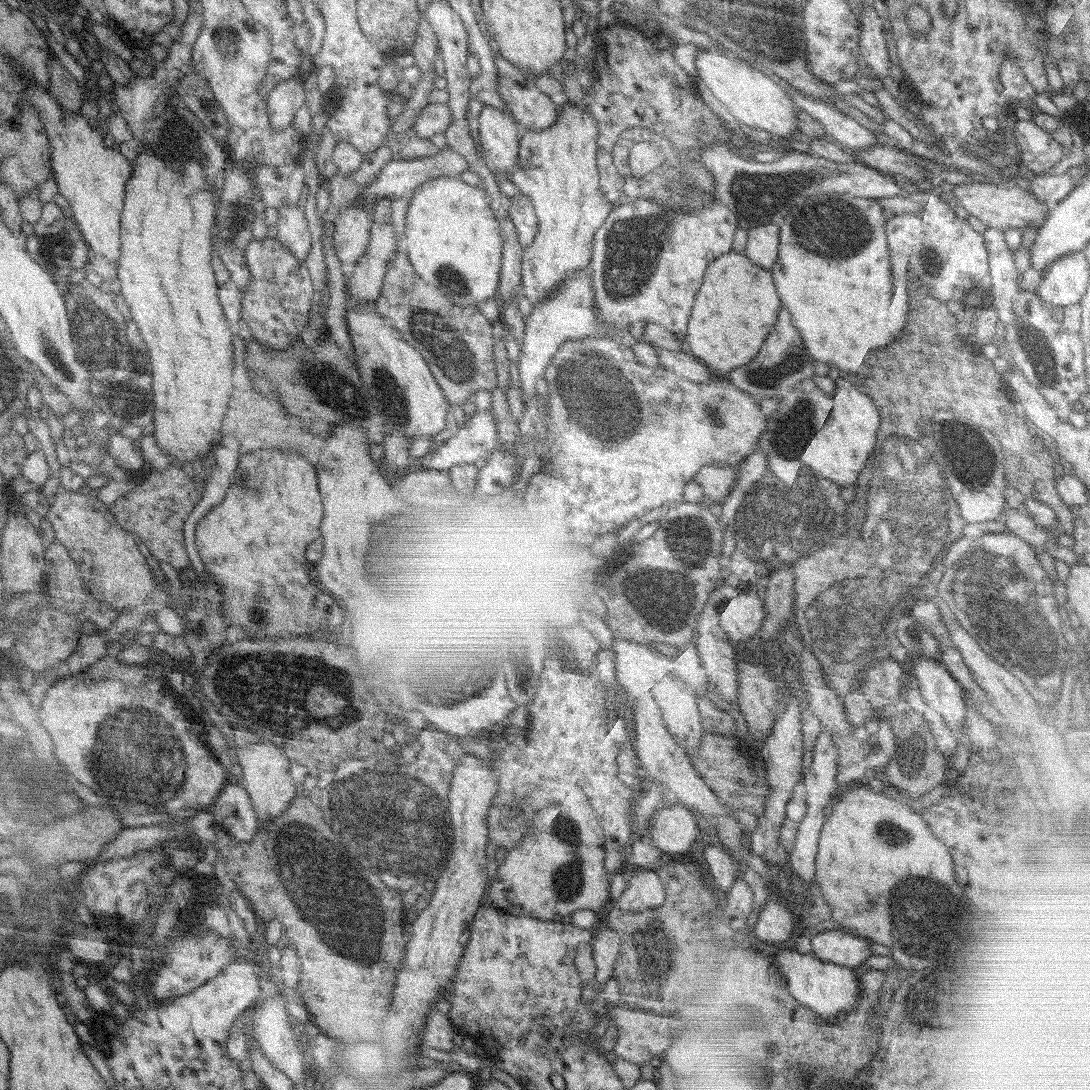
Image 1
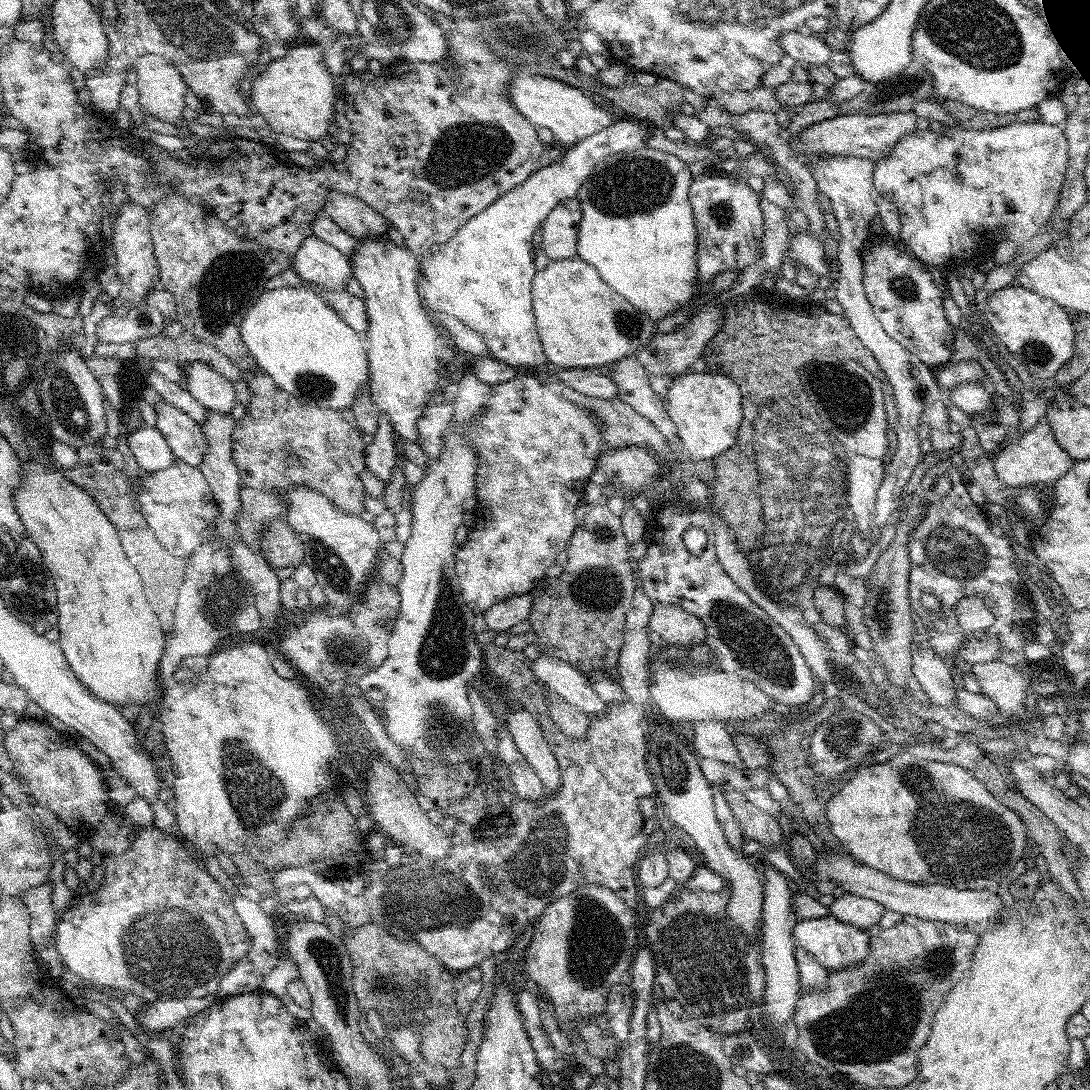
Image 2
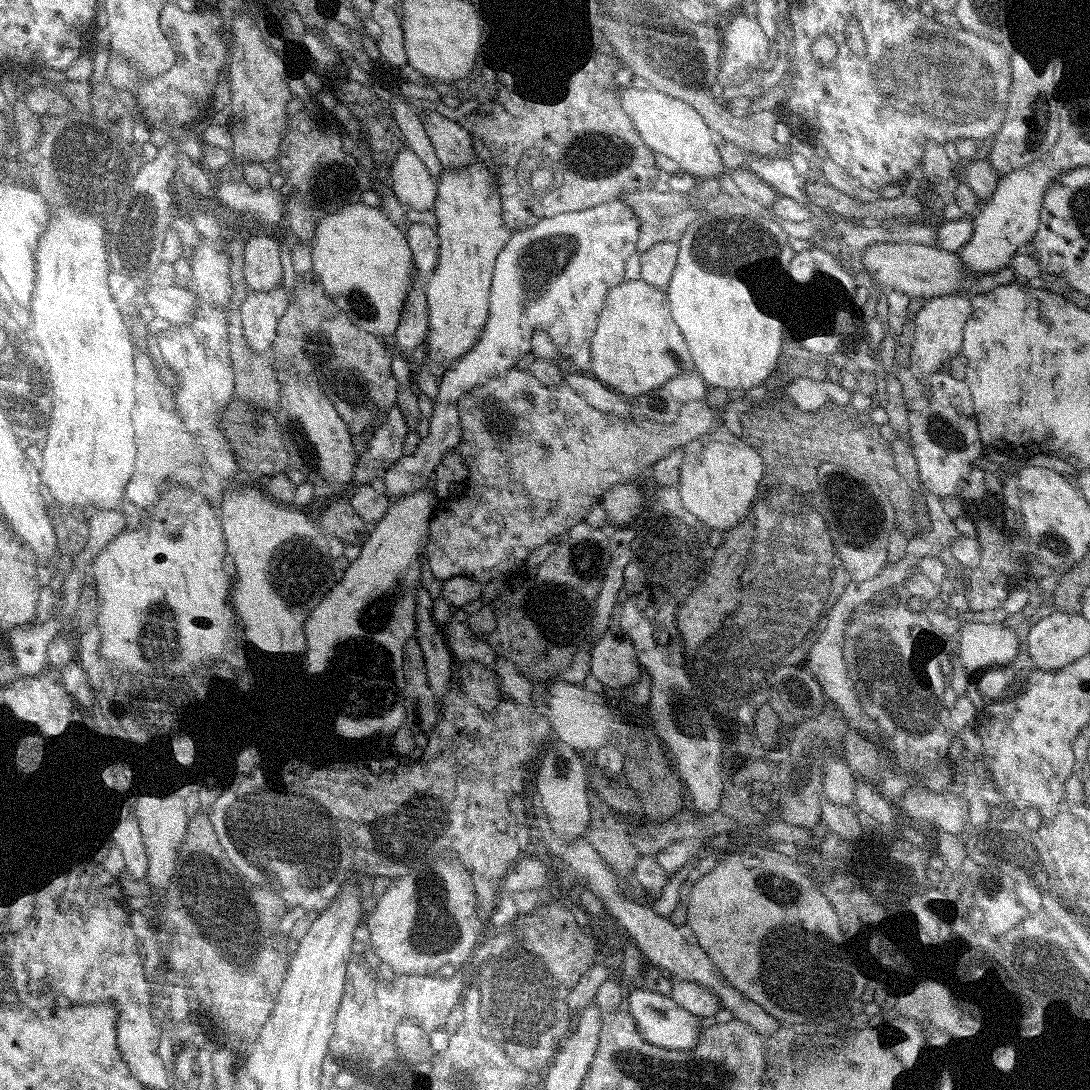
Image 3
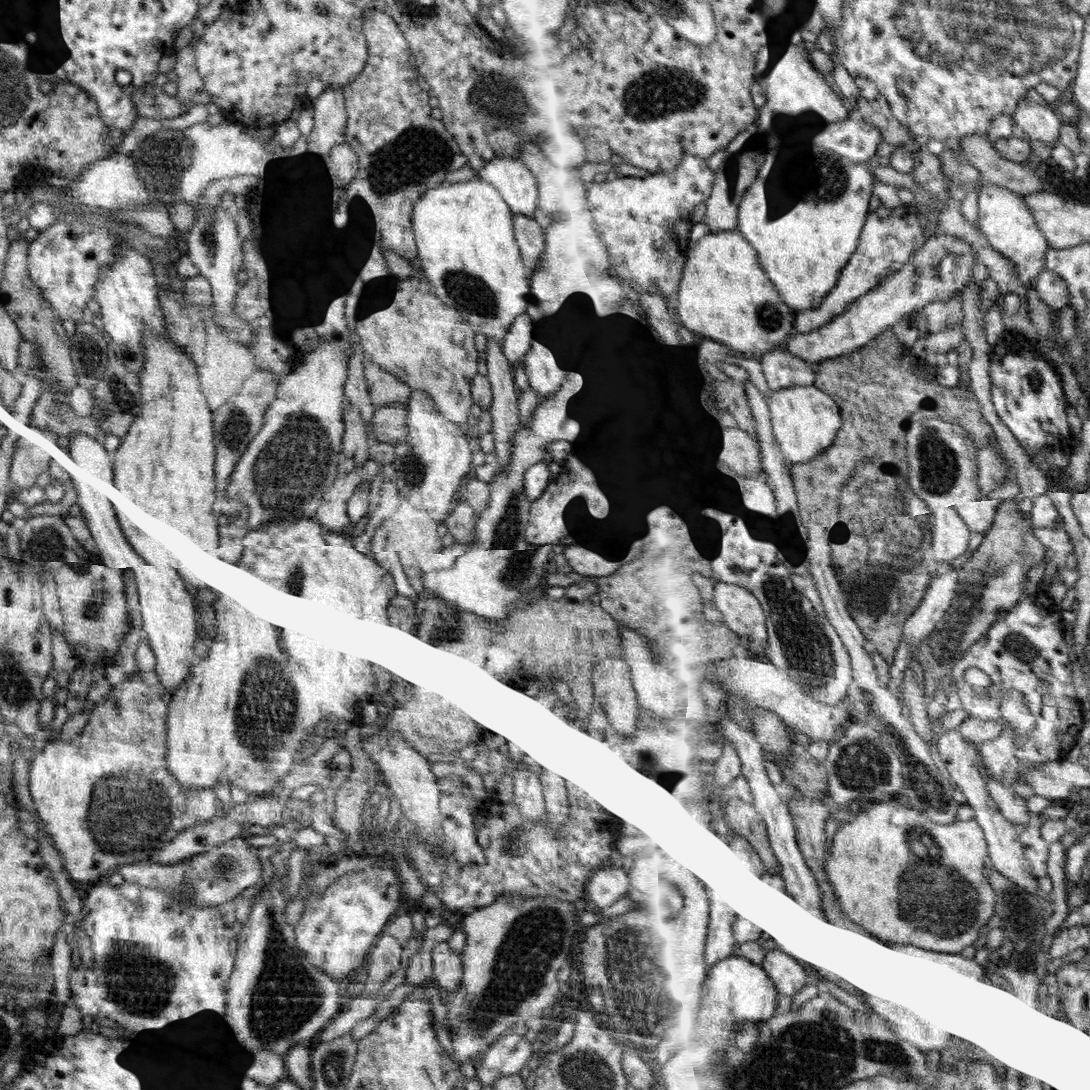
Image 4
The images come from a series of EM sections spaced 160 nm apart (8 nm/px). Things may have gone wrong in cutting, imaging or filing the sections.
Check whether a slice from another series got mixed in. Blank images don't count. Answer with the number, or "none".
none

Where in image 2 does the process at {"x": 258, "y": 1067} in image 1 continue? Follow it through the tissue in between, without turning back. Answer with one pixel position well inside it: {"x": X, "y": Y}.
{"x": 263, "y": 1082}

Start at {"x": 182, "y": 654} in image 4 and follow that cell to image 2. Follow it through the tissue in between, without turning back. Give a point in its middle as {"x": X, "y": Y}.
{"x": 39, "y": 664}

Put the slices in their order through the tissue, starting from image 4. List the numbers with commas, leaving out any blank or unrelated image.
4, 2, 3, 1

